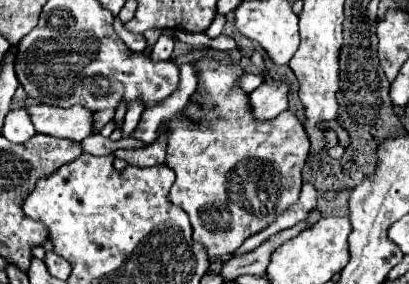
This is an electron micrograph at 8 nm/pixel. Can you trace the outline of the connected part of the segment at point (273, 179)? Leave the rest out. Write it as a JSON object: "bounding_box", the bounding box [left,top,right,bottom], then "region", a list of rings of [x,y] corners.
{"bounding_box":[160,58,310,258],"region":[[[202,58],[196,62],[198,68],[200,68],[200,78],[198,78],[198,92],[194,96],[190,96],[190,102],[186,104],[186,108],[174,118],[170,120],[160,132],[168,132],[168,154],[166,154],[166,164],[176,172],[176,180],[172,184],[172,190],[168,194],[168,202],[180,206],[188,216],[190,216],[190,222],[192,222],[192,238],[194,242],[202,244],[206,254],[210,258],[228,258],[234,254],[234,250],[250,236],[262,232],[266,226],[270,226],[288,206],[296,204],[298,198],[300,198],[300,188],[302,188],[302,168],[306,164],[306,158],[308,158],[308,150],[310,150],[310,140],[302,128],[302,124],[298,122],[298,118],[286,110],[282,112],[278,118],[270,120],[270,122],[254,122],[254,118],[250,118],[250,112],[248,112],[248,94],[242,92],[240,88],[236,88],[236,78],[244,72],[242,66],[238,64],[220,64],[216,60],[208,60],[208,58]]]}

